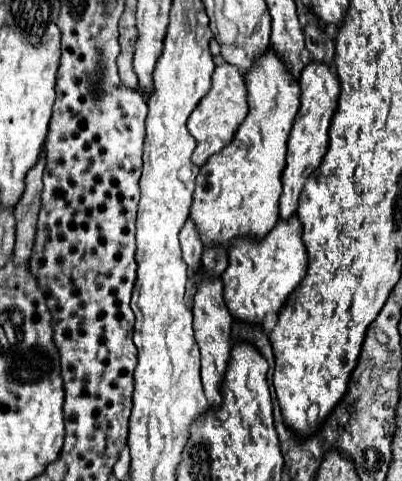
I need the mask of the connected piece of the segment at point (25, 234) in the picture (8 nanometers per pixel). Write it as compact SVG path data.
M42 150L38 164L34 166L32 172L26 174L24 178L24 194L20 202L16 204L16 264L22 264L30 258L32 252L32 242L34 242L34 232L36 232L36 218L40 212L40 190L42 190L42 174L46 166L46 150Z

